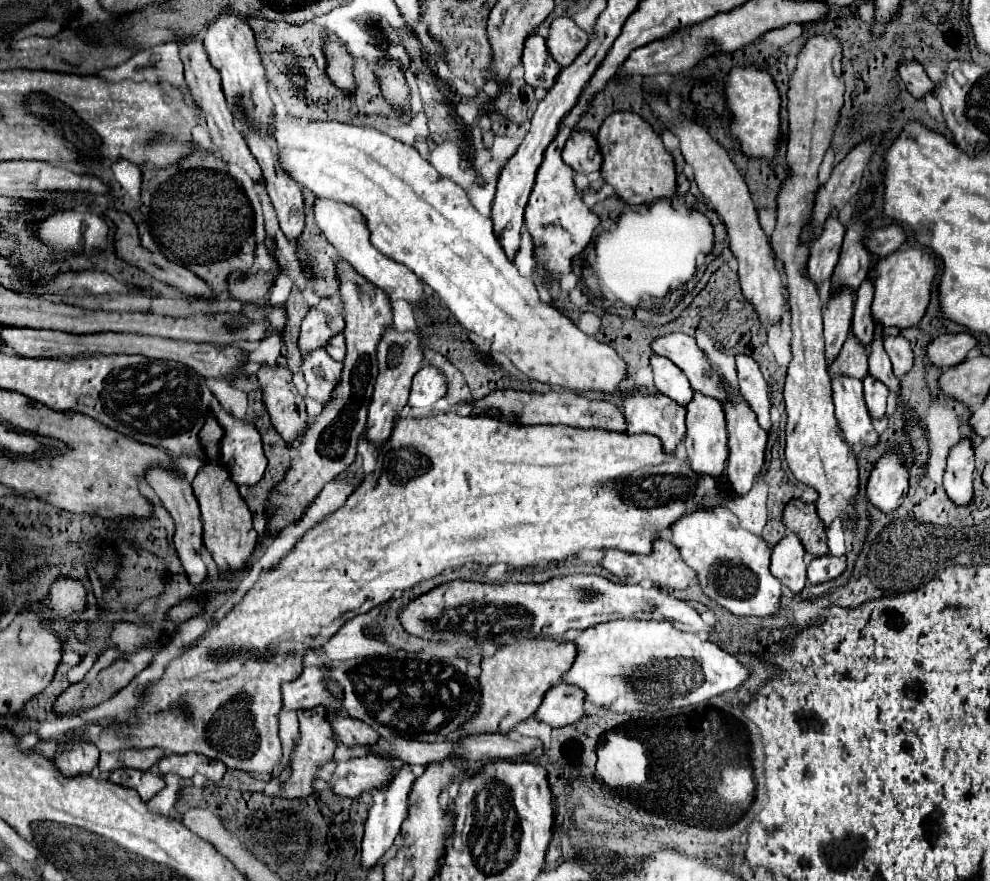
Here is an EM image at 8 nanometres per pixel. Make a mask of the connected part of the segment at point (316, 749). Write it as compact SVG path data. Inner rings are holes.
M315 707L308 710L299 710L303 714L298 715L300 721L300 737L294 743L294 749L290 753L290 767L292 767L292 775L282 781L282 789L278 791L278 797L284 799L296 799L296 797L306 797L312 793L312 781L316 779L316 771L318 765L324 761L330 761L334 755L336 745L332 743L330 735L332 735L332 727L326 721L326 709L324 707Z

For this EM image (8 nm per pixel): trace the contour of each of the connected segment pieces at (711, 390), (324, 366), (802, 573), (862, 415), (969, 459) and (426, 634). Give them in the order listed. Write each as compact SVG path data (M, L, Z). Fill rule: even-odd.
M670 333L654 339L652 351L656 355L668 357L676 367L680 367L694 391L710 395L720 403L726 399L726 391L720 383L718 373L706 361L706 355L698 349L694 337L684 333Z
M324 347L308 351L302 357L302 371L304 371L304 381L308 385L306 393L320 403L326 403L330 397L330 391L334 389L334 383L338 381L338 375L342 371L342 363L334 361Z
M794 533L782 537L772 551L772 573L792 593L800 593L806 585L806 563L804 547Z
M836 375L832 379L832 391L834 391L836 417L840 421L840 429L846 443L850 443L850 447L860 441L874 445L878 441L878 433L874 431L870 413L866 411L864 405L862 381L848 375Z
M962 439L950 449L946 471L944 471L944 489L948 497L966 505L972 499L972 477L974 477L974 451L970 439Z
M566 575L556 577L548 583L500 583L500 585L486 585L474 581L450 581L444 583L430 593L410 601L400 611L400 621L410 635L434 641L460 641L460 635L468 635L474 643L484 641L502 641L504 645L516 641L528 641L536 637L560 637L568 629L588 629L598 623L614 621L614 619L658 619L670 621L680 631L690 633L712 633L714 627L706 625L698 611L690 607L686 601L672 597L670 593L662 591L660 587L644 589L642 585L626 585L626 583L612 583L598 575Z

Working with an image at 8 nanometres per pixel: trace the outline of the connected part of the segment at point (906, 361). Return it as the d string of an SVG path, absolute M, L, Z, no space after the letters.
M902 335L886 337L884 339L884 349L886 349L886 353L892 361L892 371L898 379L912 369L914 357L912 357L912 347L910 347L908 339L904 339Z

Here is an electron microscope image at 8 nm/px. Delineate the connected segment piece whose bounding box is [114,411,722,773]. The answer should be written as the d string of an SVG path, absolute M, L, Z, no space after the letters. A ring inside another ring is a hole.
M430 411L424 417L414 417L414 415L398 417L392 429L392 437L388 439L386 447L382 447L382 453L378 455L376 469L364 477L364 481L358 485L358 489L354 489L348 501L338 511L326 515L320 523L316 523L286 557L282 557L270 569L264 569L258 581L254 583L254 587L248 589L248 593L240 599L240 603L234 605L230 613L226 613L222 619L212 623L210 629L196 643L186 647L182 655L174 657L170 665L164 669L164 675L146 687L144 701L132 709L130 719L124 723L116 723L114 731L118 731L122 737L126 737L132 743L132 747L138 747L138 749L160 747L164 751L178 753L178 755L202 753L208 759L222 761L228 769L272 773L272 769L278 765L282 757L280 737L278 737L278 713L282 709L280 685L290 679L292 681L298 679L298 675L304 669L306 651L322 647L330 637L338 633L338 629L344 623L348 623L356 615L368 613L372 607L388 601L394 595L394 591L406 591L424 579L432 579L444 569L456 569L468 563L476 563L476 565L508 563L514 569L524 569L524 567L536 567L540 561L546 561L546 563L564 561L566 557L576 555L582 549L620 549L626 553L648 555L652 553L652 543L660 537L660 531L670 529L684 515L722 505L720 487L722 487L720 479L714 479L710 475L698 475L696 471L690 469L688 461L680 461L674 453L666 453L662 449L662 441L648 433L628 435L628 433L616 433L616 431L606 431L606 429L574 429L568 425L518 425L506 419L492 417L488 413L464 417L456 411ZM266 651L270 653L270 659L256 657L256 653L266 653ZM172 707L178 707L184 711L182 713L184 725L180 729L166 729L166 709L172 709Z

